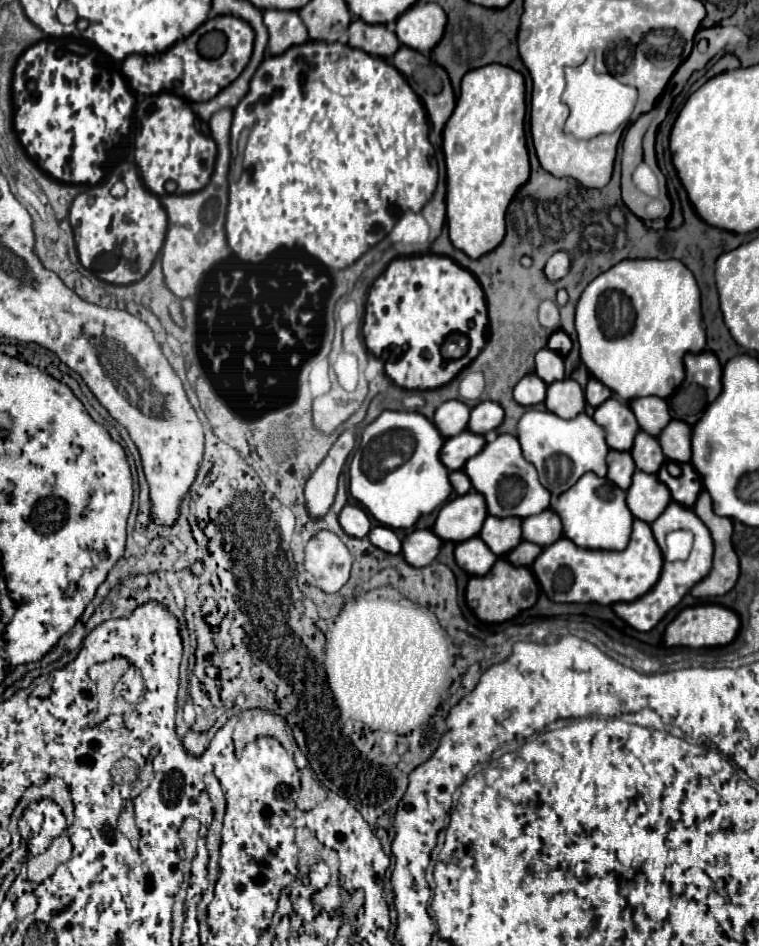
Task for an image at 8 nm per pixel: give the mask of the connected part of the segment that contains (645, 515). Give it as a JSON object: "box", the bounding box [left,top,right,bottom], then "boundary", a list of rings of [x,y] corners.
{"box":[627,471,671,523],"boundary":[[[635,471],[633,483],[627,489],[627,507],[635,519],[653,523],[653,519],[661,515],[669,501],[671,501],[669,489],[655,475]]]}

